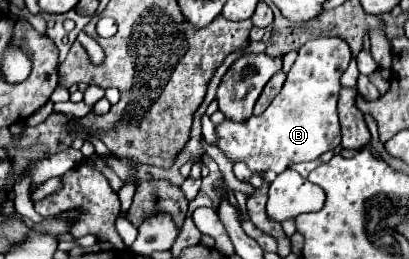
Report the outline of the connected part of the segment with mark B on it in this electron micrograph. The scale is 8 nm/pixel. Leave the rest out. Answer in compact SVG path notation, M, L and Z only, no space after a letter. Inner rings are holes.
M315 38L303 44L297 52L297 60L287 74L283 90L277 94L277 98L269 104L269 108L261 116L251 116L247 122L231 122L223 120L217 126L219 134L219 148L227 154L231 162L243 160L251 172L265 172L273 170L281 174L285 168L299 164L299 162L309 162L319 158L323 152L333 150L341 142L341 130L339 130L339 118L337 118L337 98L339 98L339 78L349 66L349 46L347 42L339 38Z

